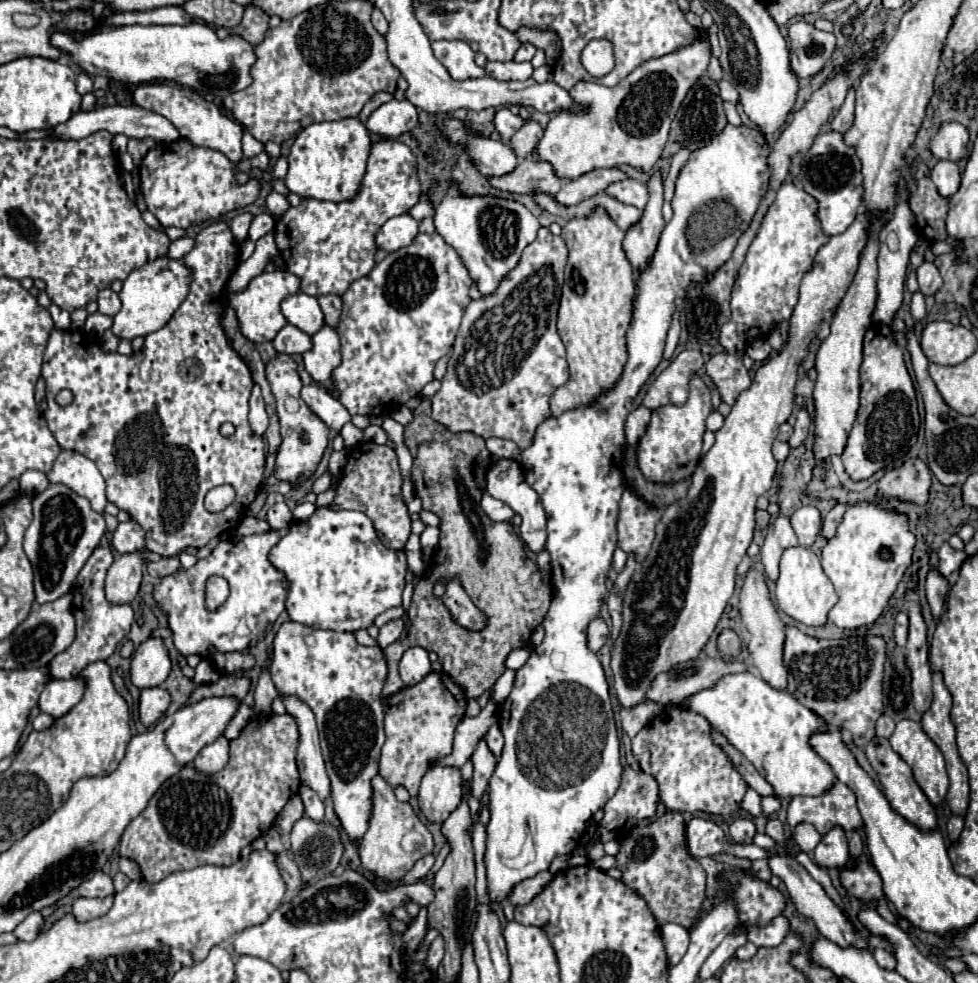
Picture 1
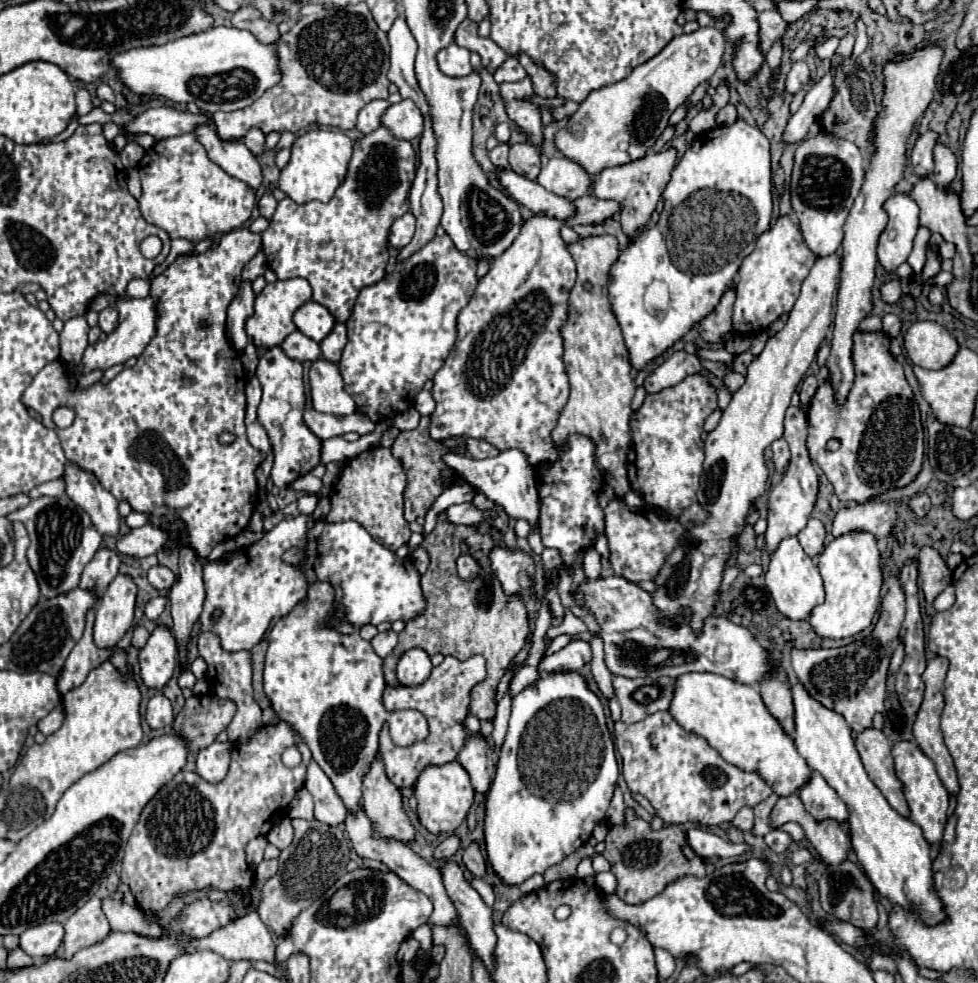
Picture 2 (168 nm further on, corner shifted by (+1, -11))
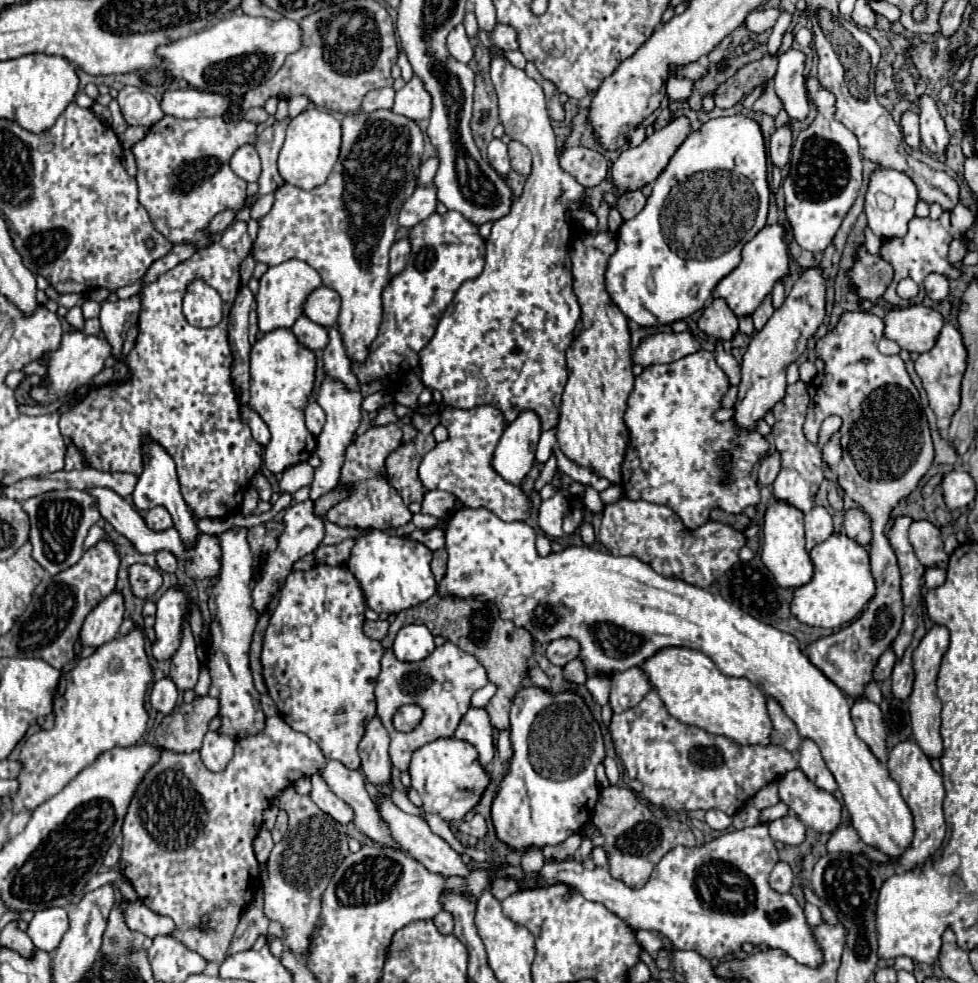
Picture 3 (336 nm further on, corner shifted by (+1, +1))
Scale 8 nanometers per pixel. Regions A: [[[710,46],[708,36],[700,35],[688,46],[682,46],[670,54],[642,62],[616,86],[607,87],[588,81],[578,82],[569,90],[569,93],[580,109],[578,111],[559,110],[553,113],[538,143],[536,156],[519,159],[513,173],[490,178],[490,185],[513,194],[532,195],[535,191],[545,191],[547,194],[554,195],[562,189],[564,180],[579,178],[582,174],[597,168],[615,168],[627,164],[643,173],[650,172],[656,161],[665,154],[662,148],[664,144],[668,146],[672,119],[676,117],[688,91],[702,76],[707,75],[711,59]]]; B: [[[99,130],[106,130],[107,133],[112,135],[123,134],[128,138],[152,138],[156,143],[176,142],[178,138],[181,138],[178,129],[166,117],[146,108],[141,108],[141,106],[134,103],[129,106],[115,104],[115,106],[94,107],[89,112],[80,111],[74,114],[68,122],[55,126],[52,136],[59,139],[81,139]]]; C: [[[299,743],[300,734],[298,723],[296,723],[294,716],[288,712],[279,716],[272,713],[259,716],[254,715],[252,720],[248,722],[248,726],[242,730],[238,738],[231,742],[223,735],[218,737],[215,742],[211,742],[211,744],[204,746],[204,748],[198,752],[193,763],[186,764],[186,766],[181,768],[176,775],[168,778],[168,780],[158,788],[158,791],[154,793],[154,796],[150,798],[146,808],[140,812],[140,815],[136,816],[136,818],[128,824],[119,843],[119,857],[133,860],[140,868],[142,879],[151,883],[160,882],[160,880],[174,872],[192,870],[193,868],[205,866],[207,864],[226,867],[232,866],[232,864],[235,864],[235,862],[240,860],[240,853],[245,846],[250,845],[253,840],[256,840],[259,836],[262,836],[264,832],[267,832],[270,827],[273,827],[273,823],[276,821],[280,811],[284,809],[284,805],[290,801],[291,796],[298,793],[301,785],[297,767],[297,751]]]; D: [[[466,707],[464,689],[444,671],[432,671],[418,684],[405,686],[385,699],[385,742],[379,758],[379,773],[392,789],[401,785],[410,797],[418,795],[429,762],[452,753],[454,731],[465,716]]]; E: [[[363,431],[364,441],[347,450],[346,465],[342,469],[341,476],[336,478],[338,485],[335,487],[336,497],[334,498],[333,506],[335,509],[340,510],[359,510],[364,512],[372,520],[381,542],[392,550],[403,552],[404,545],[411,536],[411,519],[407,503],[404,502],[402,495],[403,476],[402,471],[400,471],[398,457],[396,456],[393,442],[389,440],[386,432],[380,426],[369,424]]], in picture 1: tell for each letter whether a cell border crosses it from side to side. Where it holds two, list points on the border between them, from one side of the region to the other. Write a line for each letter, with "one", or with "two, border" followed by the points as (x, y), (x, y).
A: two, border (536, 156), (549, 161), (552, 164), (552, 168), (563, 180)
B: one
C: two, border (230, 742), (228, 745), (228, 760), (218, 771), (205, 773), (195, 767), (193, 763)
D: one
E: two, border (364, 441), (370, 440), (381, 444), (386, 443), (392, 447)

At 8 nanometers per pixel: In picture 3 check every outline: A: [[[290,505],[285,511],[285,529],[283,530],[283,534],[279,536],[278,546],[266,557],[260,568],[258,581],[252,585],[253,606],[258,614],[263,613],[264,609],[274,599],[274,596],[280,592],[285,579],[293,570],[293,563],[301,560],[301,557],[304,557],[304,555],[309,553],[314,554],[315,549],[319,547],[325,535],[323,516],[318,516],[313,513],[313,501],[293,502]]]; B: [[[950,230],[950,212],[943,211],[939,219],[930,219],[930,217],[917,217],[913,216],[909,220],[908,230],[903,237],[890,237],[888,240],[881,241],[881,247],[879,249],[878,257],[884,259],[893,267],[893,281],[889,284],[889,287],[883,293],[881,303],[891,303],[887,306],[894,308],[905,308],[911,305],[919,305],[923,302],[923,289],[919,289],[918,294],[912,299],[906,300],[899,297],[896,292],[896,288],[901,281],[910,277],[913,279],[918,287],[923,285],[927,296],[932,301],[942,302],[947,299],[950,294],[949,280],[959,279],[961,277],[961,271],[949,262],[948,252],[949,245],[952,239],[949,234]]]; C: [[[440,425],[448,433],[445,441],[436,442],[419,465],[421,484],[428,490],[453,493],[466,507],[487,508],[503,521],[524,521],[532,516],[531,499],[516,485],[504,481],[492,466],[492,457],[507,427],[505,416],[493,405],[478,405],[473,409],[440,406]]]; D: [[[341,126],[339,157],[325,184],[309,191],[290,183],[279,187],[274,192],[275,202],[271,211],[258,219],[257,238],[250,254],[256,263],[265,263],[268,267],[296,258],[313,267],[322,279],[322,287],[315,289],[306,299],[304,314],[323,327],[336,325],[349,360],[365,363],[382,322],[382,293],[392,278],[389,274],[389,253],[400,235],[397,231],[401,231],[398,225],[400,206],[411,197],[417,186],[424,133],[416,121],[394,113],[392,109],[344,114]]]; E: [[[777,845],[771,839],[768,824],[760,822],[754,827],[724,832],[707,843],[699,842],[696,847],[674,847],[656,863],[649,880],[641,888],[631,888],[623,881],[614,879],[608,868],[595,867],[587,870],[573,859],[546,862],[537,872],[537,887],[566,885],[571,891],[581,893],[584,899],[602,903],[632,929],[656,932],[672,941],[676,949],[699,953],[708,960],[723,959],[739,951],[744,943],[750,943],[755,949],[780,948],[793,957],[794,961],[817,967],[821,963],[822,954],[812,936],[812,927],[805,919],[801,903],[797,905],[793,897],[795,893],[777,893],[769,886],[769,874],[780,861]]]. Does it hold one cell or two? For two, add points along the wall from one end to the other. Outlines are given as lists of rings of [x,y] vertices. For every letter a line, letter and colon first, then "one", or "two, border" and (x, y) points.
A: one
B: two, border (948, 280), (938, 272), (931, 272), (923, 280), (923, 284)
C: one
D: two, border (322, 286), (332, 288), (341, 299), (335, 324)
E: one

